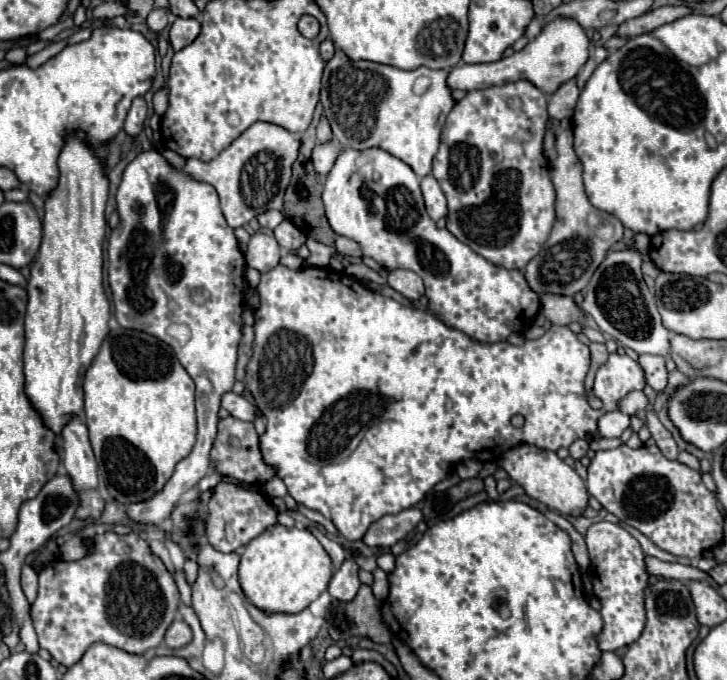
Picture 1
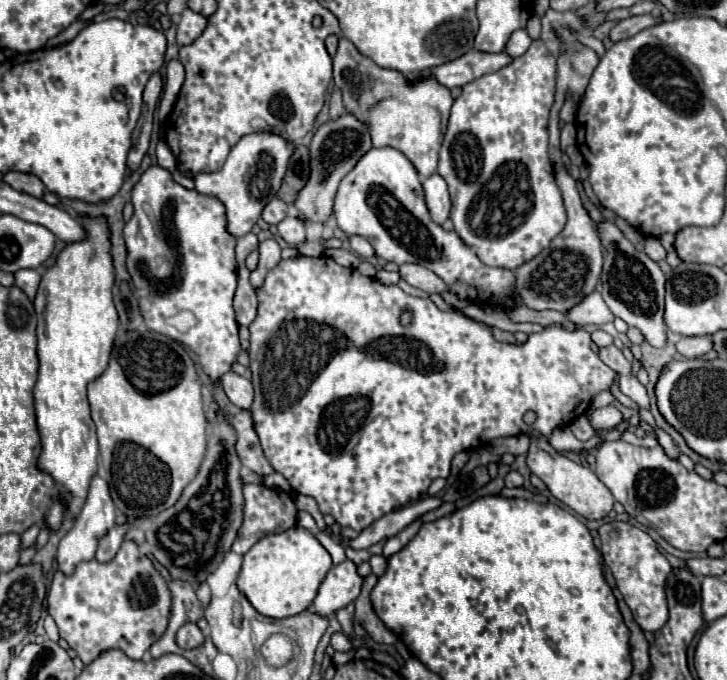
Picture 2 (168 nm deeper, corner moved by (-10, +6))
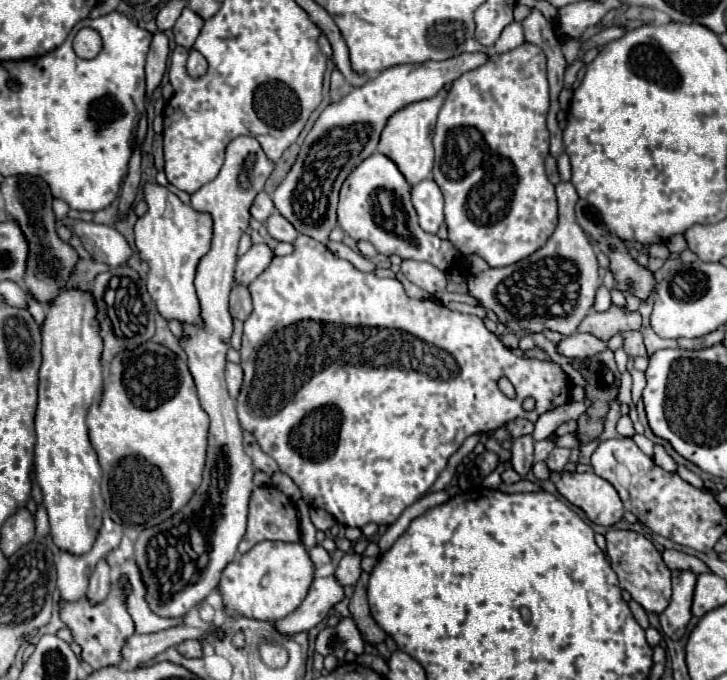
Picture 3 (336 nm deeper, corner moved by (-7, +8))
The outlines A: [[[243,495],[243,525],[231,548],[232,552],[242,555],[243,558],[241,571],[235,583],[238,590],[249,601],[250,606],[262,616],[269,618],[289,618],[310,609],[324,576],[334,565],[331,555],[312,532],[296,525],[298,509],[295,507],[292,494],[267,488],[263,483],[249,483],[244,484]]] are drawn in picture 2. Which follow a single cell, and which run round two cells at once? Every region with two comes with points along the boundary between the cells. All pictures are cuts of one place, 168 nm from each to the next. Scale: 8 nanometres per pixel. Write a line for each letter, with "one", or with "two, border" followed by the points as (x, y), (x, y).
A: two, border (295, 525), (279, 533), (268, 533), (242, 555)

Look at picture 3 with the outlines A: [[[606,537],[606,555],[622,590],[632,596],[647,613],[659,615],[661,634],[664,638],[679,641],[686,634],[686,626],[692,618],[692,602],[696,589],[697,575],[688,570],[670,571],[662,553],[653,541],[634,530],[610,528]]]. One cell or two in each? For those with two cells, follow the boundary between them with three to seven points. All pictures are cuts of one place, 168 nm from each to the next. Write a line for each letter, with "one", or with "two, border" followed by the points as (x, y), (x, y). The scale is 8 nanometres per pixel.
A: two, border (671, 571), (669, 603), (659, 615)

